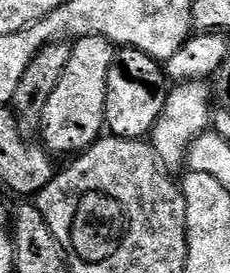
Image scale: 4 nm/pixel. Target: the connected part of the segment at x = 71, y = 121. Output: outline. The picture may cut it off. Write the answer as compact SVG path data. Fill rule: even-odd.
M79 36L72 41L67 70L63 70L59 86L47 98L47 106L43 106L39 140L46 152L57 158L73 158L101 139L106 131L107 74L114 55L115 46L106 36Z

